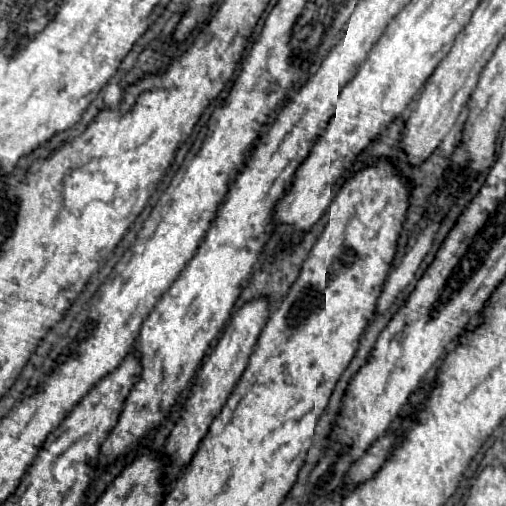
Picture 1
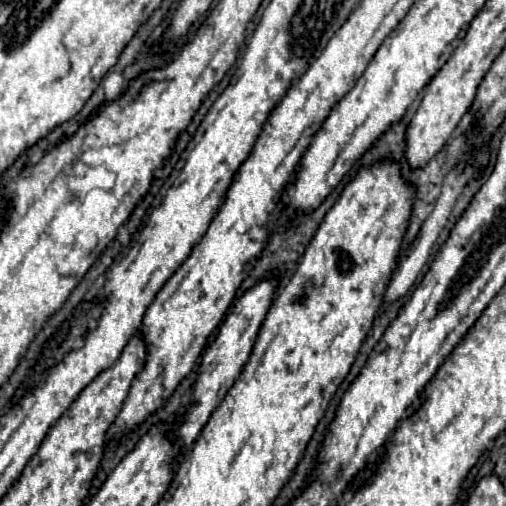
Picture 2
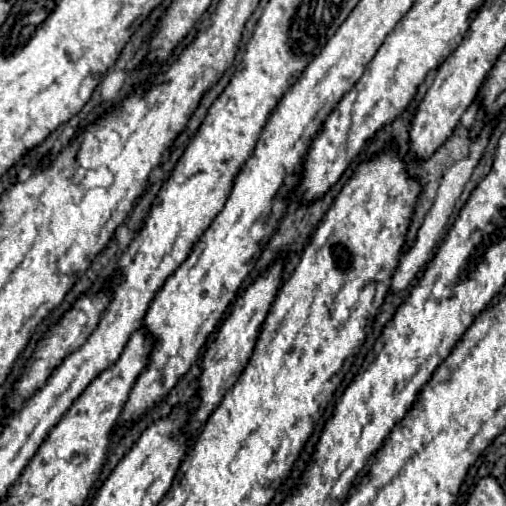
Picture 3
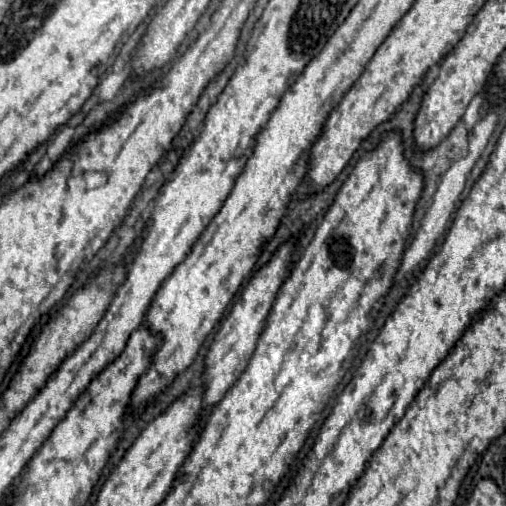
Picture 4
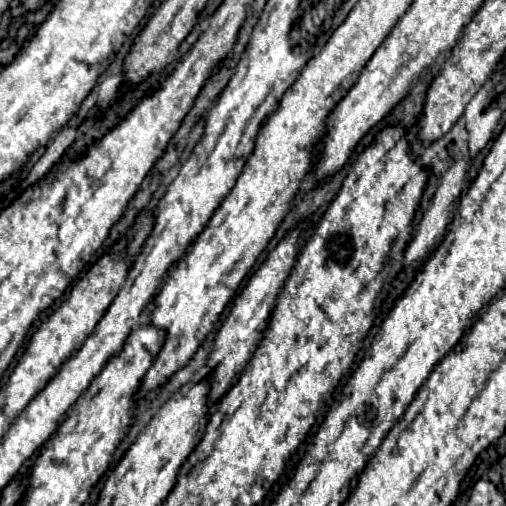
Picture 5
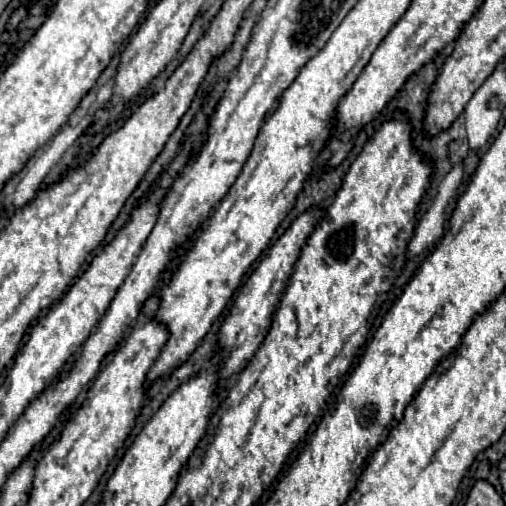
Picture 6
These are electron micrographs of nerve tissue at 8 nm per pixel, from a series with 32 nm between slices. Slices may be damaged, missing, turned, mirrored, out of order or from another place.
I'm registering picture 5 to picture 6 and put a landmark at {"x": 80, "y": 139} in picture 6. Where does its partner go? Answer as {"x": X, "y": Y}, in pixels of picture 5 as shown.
{"x": 80, "y": 139}

